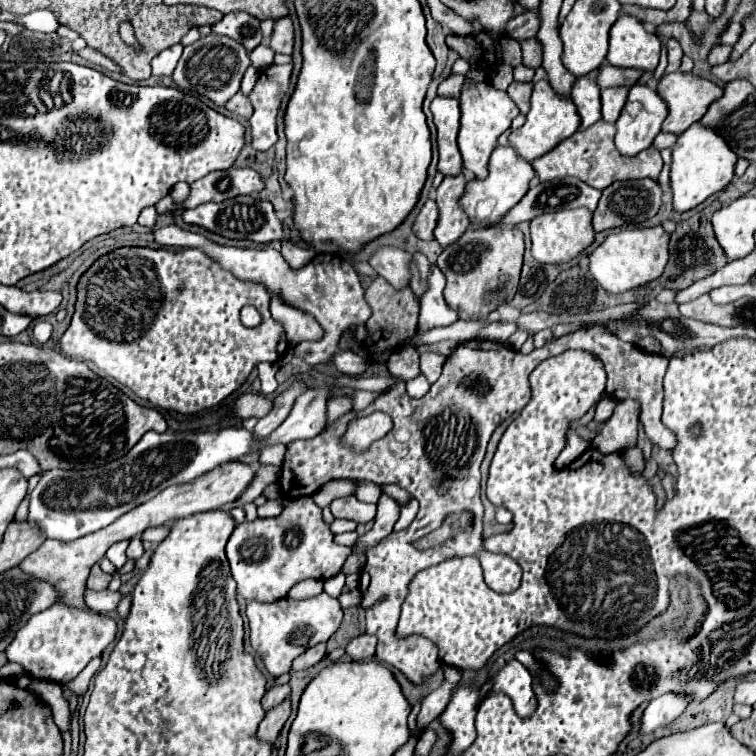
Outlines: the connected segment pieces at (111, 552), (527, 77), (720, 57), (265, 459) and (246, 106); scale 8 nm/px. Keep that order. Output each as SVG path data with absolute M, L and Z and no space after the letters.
M119 542L119 544L113 544L113 546L107 550L107 558L109 558L111 564L115 566L115 570L121 570L121 566L127 562L127 556L125 556L127 544L129 544L129 542Z
M519 64L517 68L513 68L513 80L515 82L531 82L533 74L535 74L535 70L531 70L531 68L523 66L523 64Z
M717 46L717 48L713 48L711 54L709 54L709 64L711 64L711 66L719 66L719 64L727 62L729 56L731 56L731 46Z
M267 444L265 448L259 450L259 462L261 462L261 464L281 466L283 454L285 454L285 446L283 446L283 444Z
M237 92L237 94L225 104L225 108L227 108L229 112L245 118L245 120L253 114L253 106L249 104L249 98L247 98L245 94L241 94L241 92Z

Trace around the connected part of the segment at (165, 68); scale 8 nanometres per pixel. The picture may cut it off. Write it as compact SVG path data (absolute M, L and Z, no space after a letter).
M175 44L175 46L159 52L151 62L153 64L153 76L171 76L175 66L177 66L181 52L183 52L181 44Z

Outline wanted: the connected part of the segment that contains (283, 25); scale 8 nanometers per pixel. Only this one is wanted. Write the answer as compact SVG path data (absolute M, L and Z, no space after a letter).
M279 18L275 22L275 30L271 34L271 42L269 46L279 52L279 54L293 54L293 46L295 46L295 30L293 30L293 22L291 18Z

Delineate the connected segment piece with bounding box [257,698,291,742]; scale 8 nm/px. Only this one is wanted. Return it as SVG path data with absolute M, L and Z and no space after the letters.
M287 698L283 704L279 704L279 706L275 706L275 708L267 710L267 714L265 714L263 722L259 724L257 736L259 736L261 740L275 742L275 738L277 738L277 734L281 732L283 724L287 722L289 714L291 714L291 700Z

